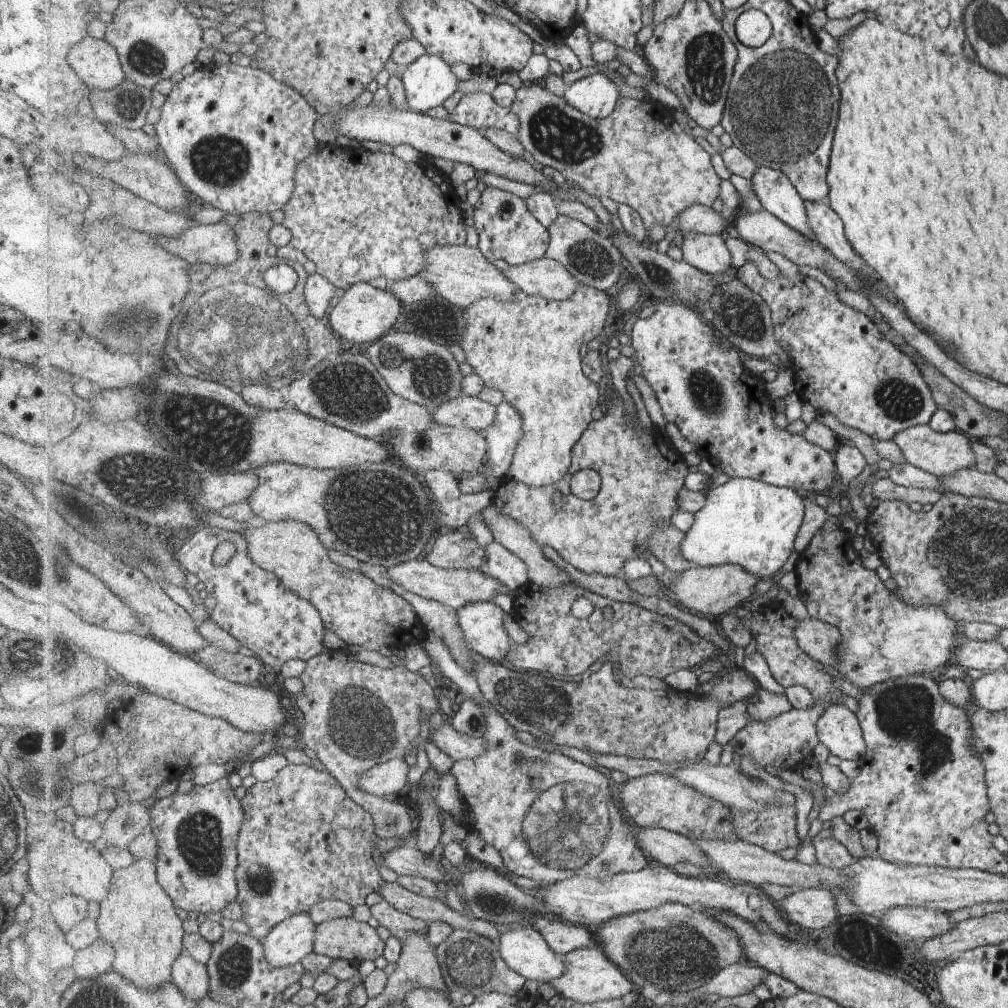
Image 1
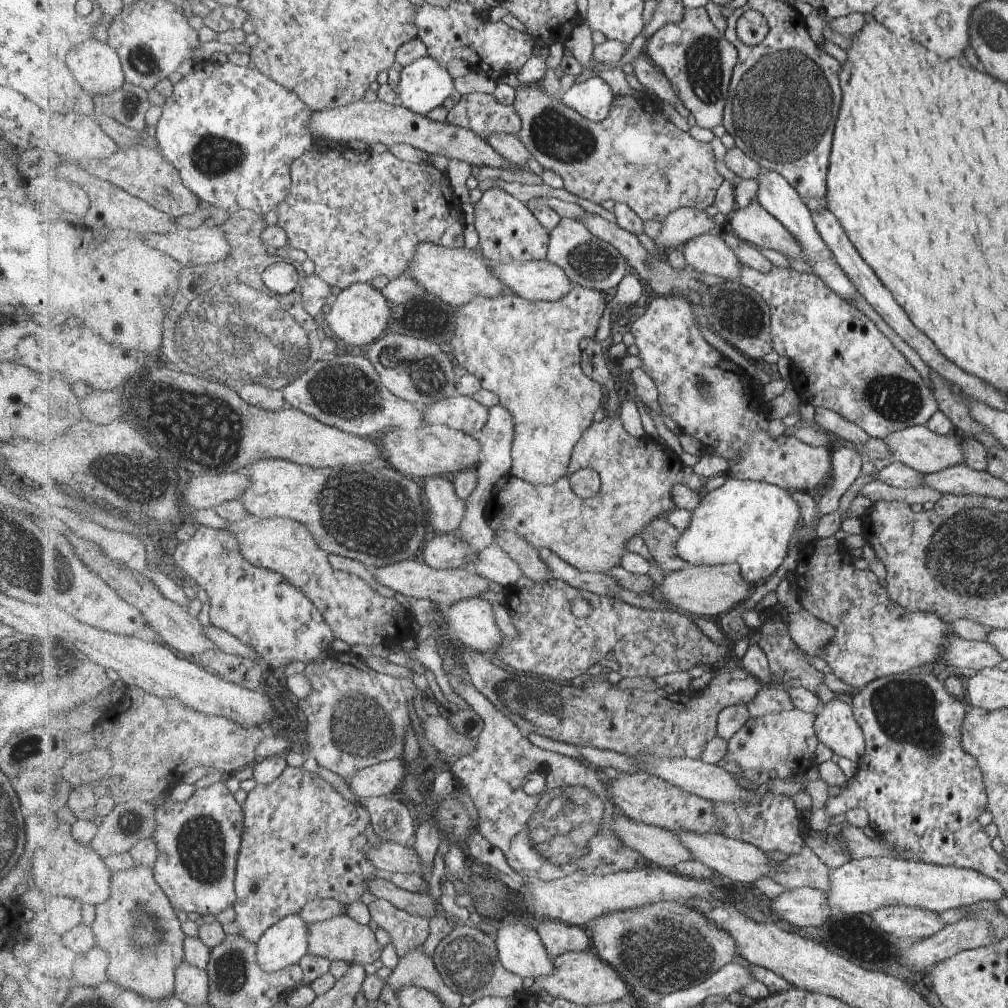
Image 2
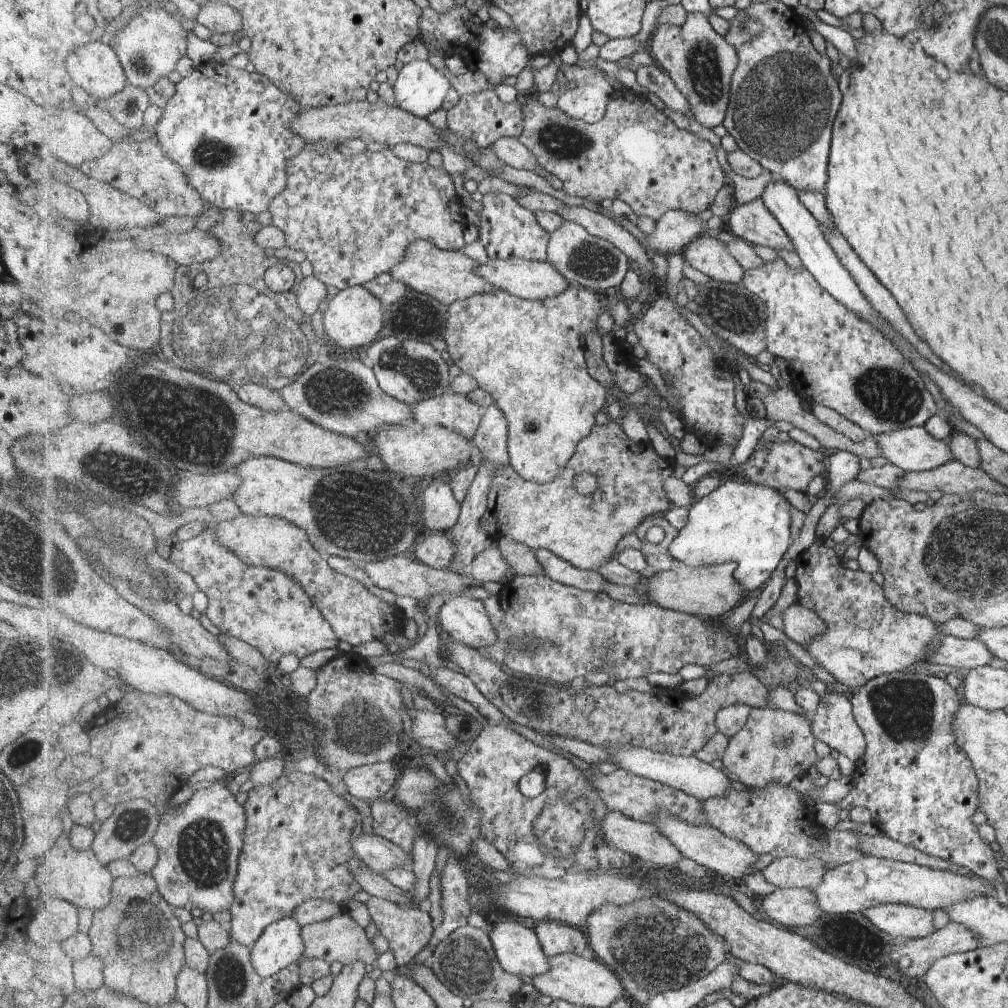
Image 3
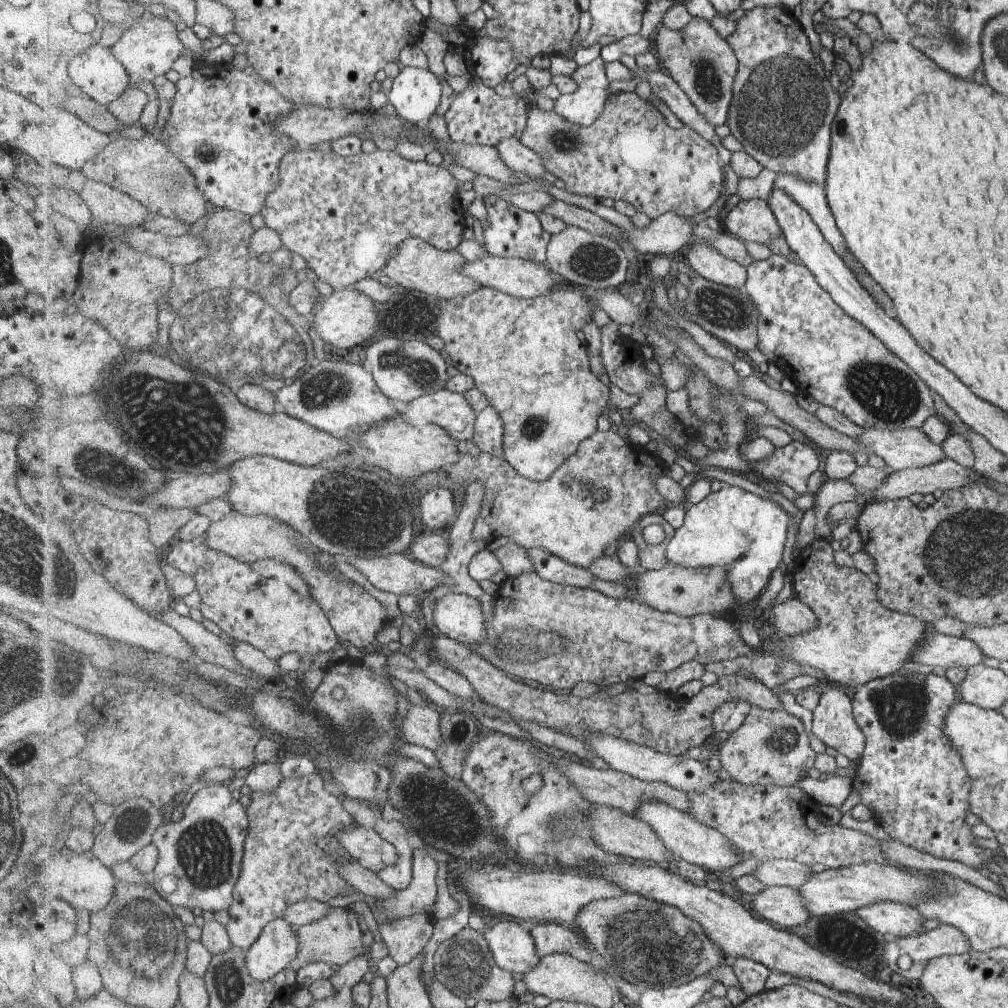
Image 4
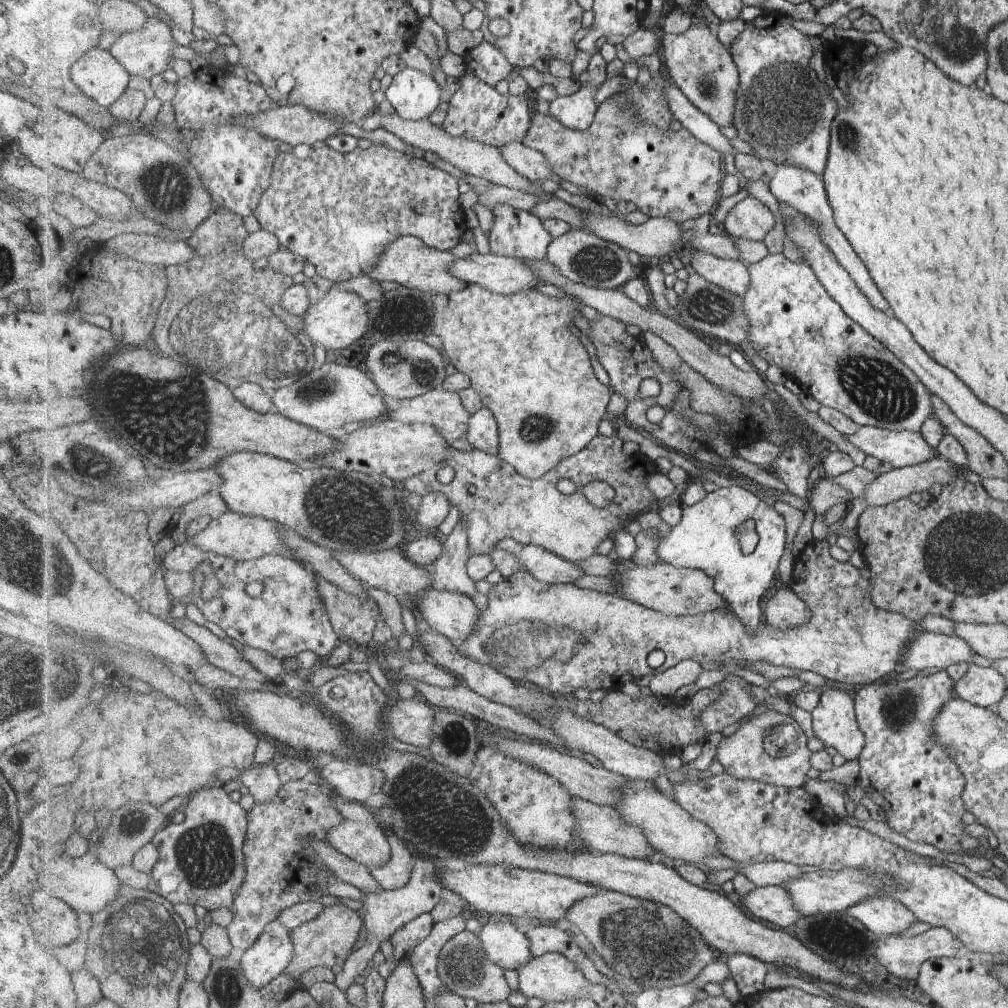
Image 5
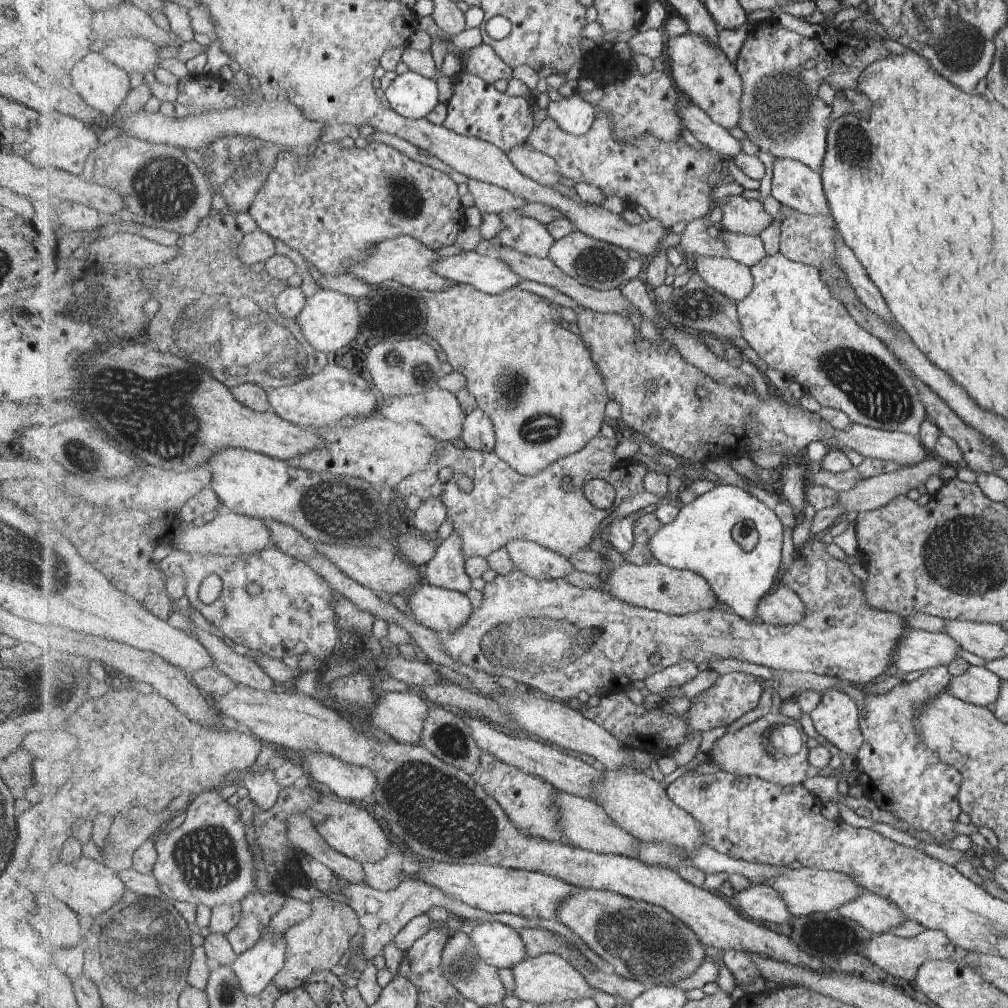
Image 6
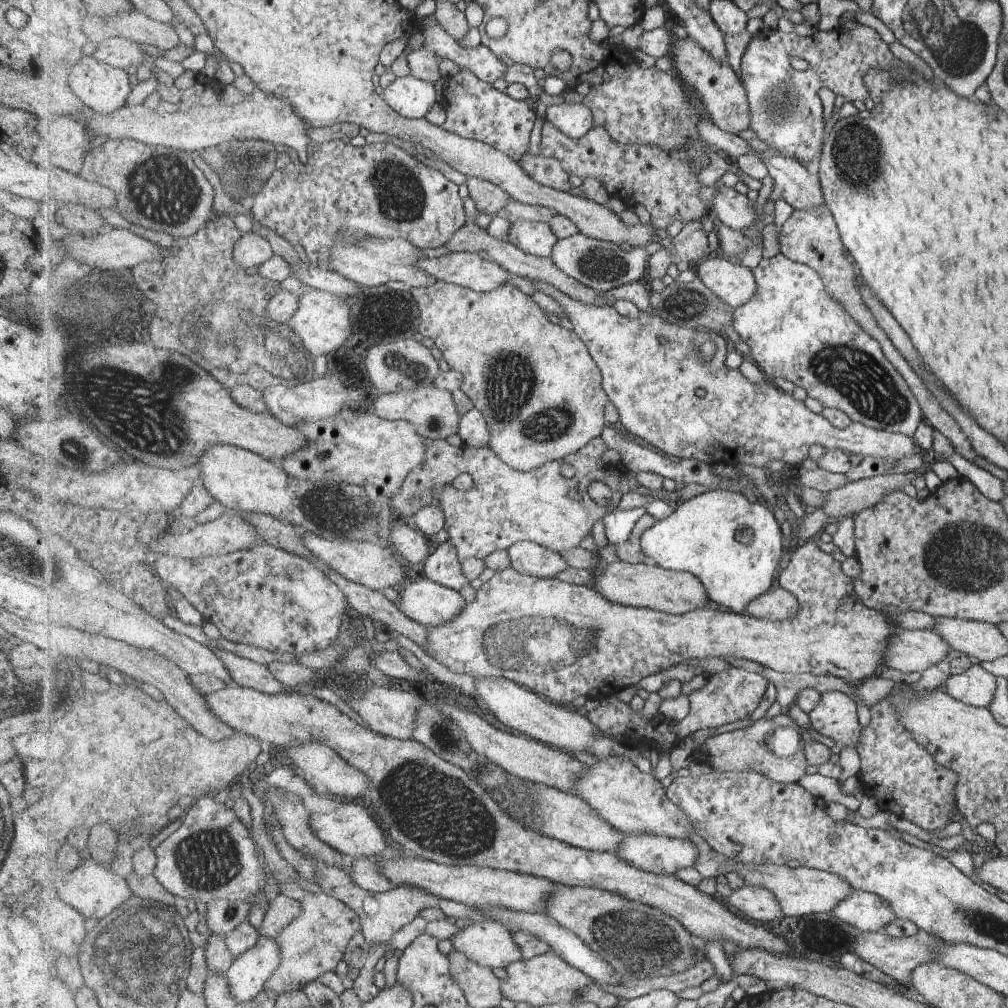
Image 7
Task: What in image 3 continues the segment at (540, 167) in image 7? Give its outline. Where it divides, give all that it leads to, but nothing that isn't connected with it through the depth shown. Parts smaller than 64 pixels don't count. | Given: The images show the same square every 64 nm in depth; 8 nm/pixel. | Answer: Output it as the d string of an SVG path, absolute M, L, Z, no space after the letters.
M499 138L492 149L497 153L504 167L535 170L540 166L535 153L531 152L520 138Z

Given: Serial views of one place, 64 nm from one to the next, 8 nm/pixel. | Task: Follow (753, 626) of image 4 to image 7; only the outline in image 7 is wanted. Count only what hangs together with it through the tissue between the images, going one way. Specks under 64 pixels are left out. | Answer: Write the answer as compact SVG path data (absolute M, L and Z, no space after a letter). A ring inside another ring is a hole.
M723 488L705 491L679 502L667 520L659 520L643 534L641 546L648 561L669 570L695 574L707 588L710 600L747 615L745 608L773 586L775 570L779 572L783 558L785 542L774 515L774 510L747 500L745 494ZM745 526L753 531L750 544L737 538L737 532Z

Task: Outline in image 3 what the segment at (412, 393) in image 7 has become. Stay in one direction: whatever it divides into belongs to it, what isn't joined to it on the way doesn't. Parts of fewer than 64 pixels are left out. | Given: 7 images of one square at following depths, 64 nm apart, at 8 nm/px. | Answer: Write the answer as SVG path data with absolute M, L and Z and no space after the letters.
M445 392L412 405L417 424L423 427L445 426L473 439L483 422L484 408L471 402L467 396Z

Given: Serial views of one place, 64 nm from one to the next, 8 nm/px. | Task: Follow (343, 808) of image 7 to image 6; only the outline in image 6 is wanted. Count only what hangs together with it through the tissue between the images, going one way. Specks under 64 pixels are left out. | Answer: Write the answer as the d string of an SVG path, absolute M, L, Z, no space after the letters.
M353 812L353 814L345 814L345 816L331 816L331 820L325 820L319 824L319 834L335 850L363 864L367 864L367 862L375 864L380 860L385 860L391 851L392 844L385 838L381 825L378 822L371 822L367 818L367 813Z

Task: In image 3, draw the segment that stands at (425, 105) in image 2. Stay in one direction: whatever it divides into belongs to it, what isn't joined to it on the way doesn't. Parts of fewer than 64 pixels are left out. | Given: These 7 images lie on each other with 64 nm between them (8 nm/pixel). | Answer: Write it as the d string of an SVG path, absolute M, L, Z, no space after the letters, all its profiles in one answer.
M429 60L404 65L394 86L397 105L419 118L429 118L441 109L451 88L451 82Z

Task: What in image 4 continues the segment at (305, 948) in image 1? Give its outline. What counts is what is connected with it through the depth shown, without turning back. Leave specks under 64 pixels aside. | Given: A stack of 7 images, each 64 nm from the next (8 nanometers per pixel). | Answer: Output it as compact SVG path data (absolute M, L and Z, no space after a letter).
M274 919L263 930L259 942L247 951L247 966L255 980L267 982L284 970L299 954L297 928L287 919Z

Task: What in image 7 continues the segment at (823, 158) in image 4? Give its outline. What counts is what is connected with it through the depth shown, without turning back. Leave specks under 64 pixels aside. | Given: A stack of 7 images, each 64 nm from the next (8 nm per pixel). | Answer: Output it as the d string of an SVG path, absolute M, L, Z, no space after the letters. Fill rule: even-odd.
M847 25L842 29L830 31L817 30L813 35L803 37L797 32L785 33L778 29L759 32L759 36L752 38L743 54L742 81L746 86L749 99L751 124L749 130L757 134L761 142L765 142L776 150L777 154L793 157L801 162L810 162L823 156L823 146L827 142L829 130L826 120L823 121L823 88L828 88L837 96L843 96L847 102L859 102L870 97L869 88L865 86L863 78L873 68L888 68L890 57L888 44L883 42L872 27ZM791 57L801 58L808 62L805 70L795 70L795 62Z

